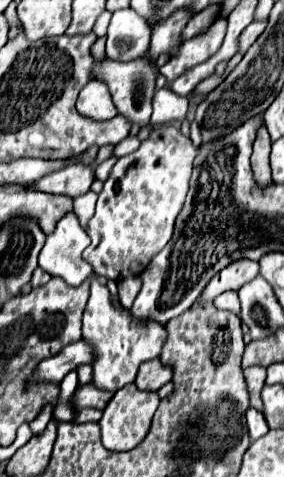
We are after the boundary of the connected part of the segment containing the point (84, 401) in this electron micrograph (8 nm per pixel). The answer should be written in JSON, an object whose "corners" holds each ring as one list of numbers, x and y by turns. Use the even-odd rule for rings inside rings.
{"corners":[[78,385,72,395,72,401,74,401,76,409,84,409,84,407,104,409,104,405,108,403,108,397,112,397,112,393,100,391,94,385]]}

